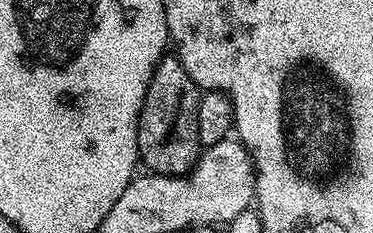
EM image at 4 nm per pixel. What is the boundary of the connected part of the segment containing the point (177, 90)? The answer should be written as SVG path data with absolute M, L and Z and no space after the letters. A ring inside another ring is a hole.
M165 56L157 62L146 88L136 129L139 161L143 165L145 162L151 173L183 176L200 159L202 147L198 136L198 104L201 93L179 58Z

